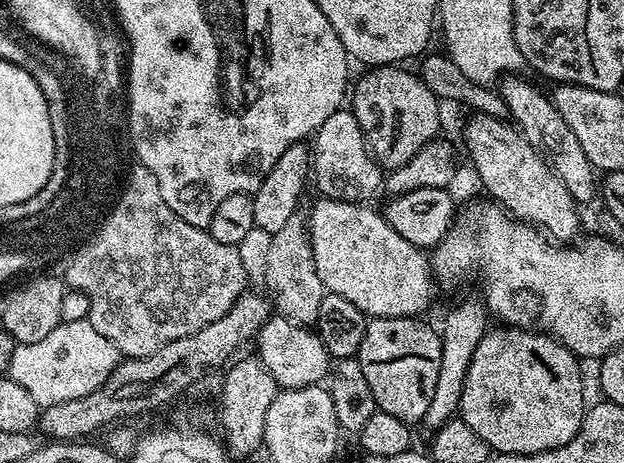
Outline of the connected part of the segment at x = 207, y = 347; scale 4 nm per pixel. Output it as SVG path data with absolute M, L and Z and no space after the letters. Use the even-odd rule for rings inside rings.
M245 291L236 300L234 307L230 307L230 311L222 315L222 319L214 319L214 323L202 327L202 331L194 331L194 335L186 335L186 339L174 339L174 343L166 343L166 347L158 347L154 355L121 360L116 370L106 379L106 383L90 391L90 395L82 395L78 399L66 399L66 403L43 406L38 422L39 432L56 443L76 443L81 439L91 438L88 436L98 432L99 429L104 431L123 422L120 421L123 417L139 418L142 415L142 401L138 403L128 399L132 397L138 383L154 379L172 367L172 353L180 353L180 363L190 361L194 365L206 366L209 371L215 370L216 365L223 366L233 356L231 353L235 349L242 348L247 341L249 344L255 338L257 331L265 325L270 316L269 298L263 292L262 294L252 292Z

